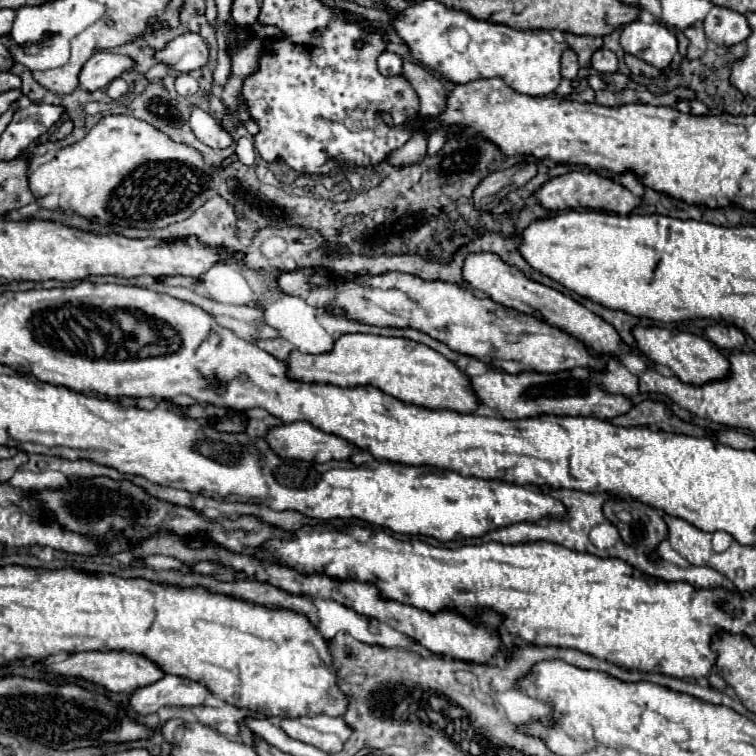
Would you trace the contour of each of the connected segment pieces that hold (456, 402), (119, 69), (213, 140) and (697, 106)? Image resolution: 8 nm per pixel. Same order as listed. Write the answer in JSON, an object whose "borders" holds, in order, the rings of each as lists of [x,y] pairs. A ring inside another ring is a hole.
{"borders":[[[[345,334],[335,342],[335,348],[327,354],[301,354],[293,350],[287,374],[295,380],[335,384],[335,386],[375,386],[401,402],[423,406],[429,410],[455,410],[469,414],[479,408],[479,398],[471,390],[469,376],[455,366],[443,354],[411,342],[407,338],[385,338],[373,334]]],[[[95,52],[79,72],[79,88],[85,92],[95,92],[107,86],[111,80],[119,78],[123,72],[131,70],[133,62],[127,56],[111,52]]],[[[195,108],[195,110],[191,112],[191,116],[189,116],[189,126],[191,126],[193,134],[195,134],[203,144],[207,144],[207,146],[211,146],[211,148],[227,148],[227,146],[233,144],[231,134],[229,134],[221,124],[217,124],[215,118],[213,118],[209,112],[205,112],[205,110],[201,110],[201,108]]],[[[689,100],[689,102],[681,102],[677,106],[677,110],[685,112],[685,114],[695,114],[695,116],[703,116],[703,114],[709,114],[709,108],[707,104],[699,102],[699,100]]]]}

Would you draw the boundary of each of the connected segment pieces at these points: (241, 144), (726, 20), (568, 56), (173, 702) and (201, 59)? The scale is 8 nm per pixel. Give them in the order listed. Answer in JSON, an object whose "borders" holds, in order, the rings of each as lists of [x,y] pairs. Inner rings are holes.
{"borders":[[[[247,138],[235,140],[235,152],[243,164],[247,164],[247,166],[255,164],[255,148],[253,148],[251,140],[247,140]]],[[[713,6],[705,18],[705,34],[717,46],[733,46],[751,36],[751,26],[743,14],[723,6]]],[[[571,48],[563,50],[563,54],[561,54],[561,76],[567,80],[575,80],[577,72],[579,72],[577,54]]],[[[165,676],[163,680],[139,688],[131,696],[131,706],[139,714],[157,712],[161,706],[203,706],[211,692],[207,686],[181,676]]],[[[183,34],[183,36],[177,36],[171,42],[167,42],[161,50],[155,50],[155,58],[157,58],[157,62],[165,62],[167,66],[171,66],[173,70],[191,72],[191,70],[197,70],[207,64],[207,44],[199,34]]]]}

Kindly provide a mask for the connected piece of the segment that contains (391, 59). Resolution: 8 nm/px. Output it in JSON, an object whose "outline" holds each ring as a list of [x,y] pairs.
{"outline":[[[383,52],[379,56],[379,72],[383,76],[395,76],[402,73],[402,58],[395,52]]]}

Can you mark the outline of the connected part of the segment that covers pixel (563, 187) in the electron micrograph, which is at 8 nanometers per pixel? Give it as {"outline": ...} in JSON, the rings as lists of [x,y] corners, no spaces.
{"outline":[[[567,172],[565,176],[557,176],[545,182],[539,190],[535,190],[535,200],[549,212],[563,212],[563,210],[603,210],[619,216],[627,216],[633,208],[639,206],[641,198],[625,190],[621,184],[613,182],[611,178],[599,176],[595,172]]]}

